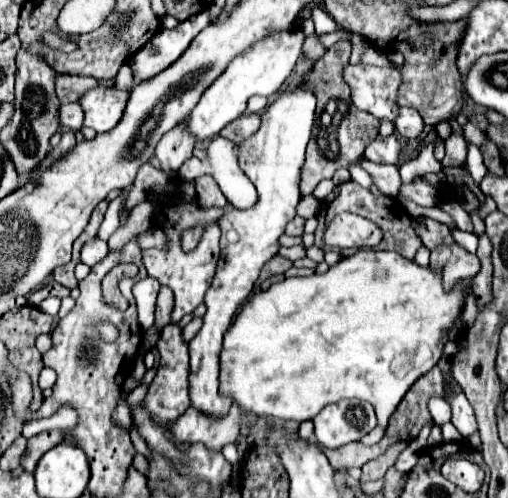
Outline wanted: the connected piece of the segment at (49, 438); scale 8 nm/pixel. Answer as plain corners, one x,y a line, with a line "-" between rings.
48,431
48,433
40,433
32,439
28,439
28,447
22,455
22,461
20,461
20,467
28,473
32,473
36,469
36,463
40,461
40,457
50,451
52,447
56,447
58,443
62,443
64,435
60,431

